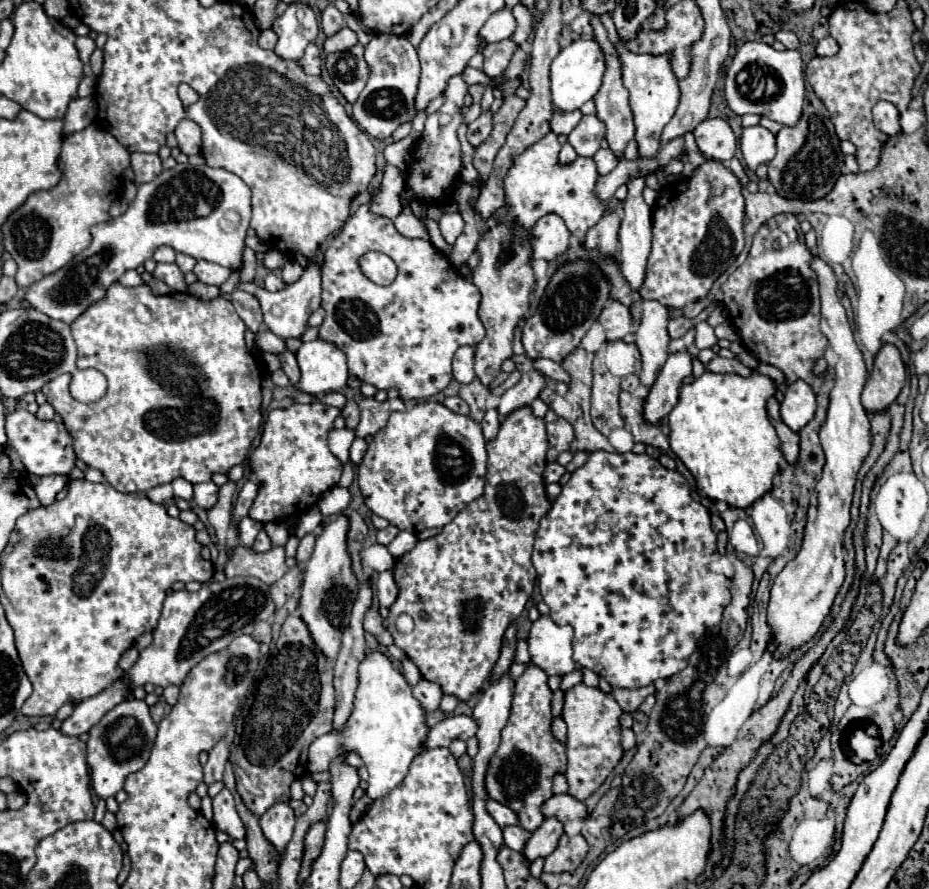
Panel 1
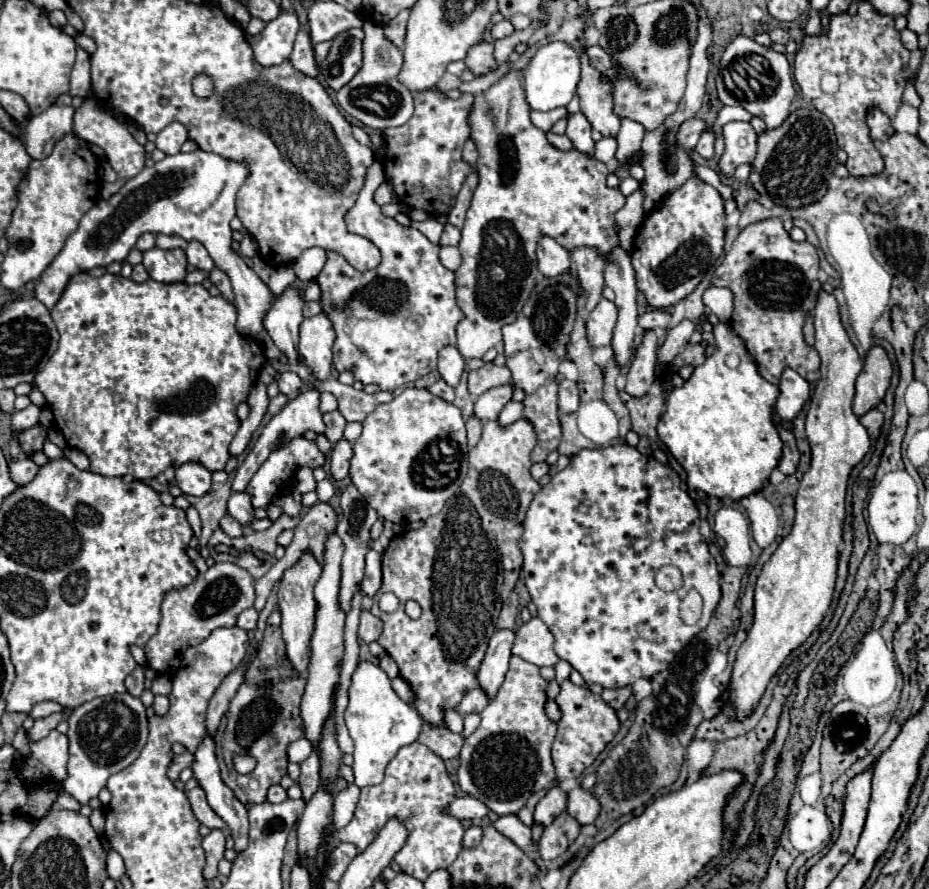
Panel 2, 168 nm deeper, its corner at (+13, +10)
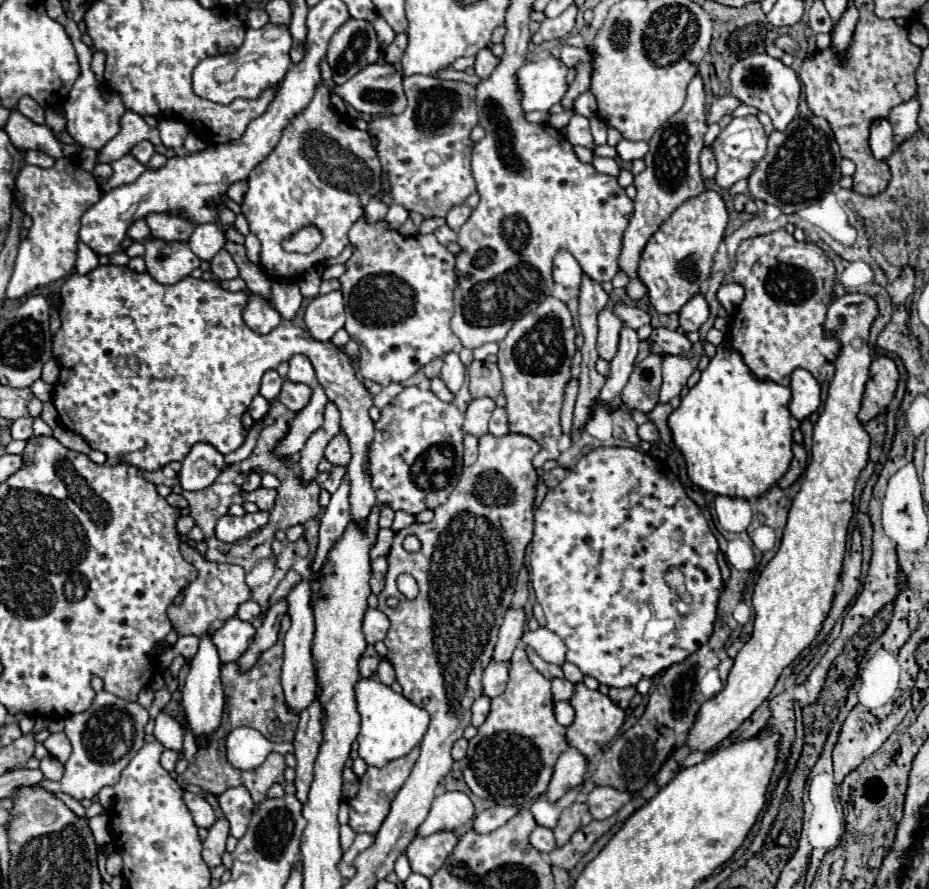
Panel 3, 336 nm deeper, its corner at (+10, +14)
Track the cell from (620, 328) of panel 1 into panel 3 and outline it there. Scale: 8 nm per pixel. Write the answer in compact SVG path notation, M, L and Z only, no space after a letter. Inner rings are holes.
M605 307L599 313L599 337L597 337L597 351L599 357L603 357L605 361L611 361L611 357L617 353L619 331L621 331L621 319L615 315L611 307Z

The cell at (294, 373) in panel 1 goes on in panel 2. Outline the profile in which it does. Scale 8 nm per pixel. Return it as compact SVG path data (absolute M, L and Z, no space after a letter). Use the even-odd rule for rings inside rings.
M286 371L286 373L282 373L282 375L278 377L278 389L280 389L280 393L286 395L286 397L298 393L300 387L302 387L302 381L300 381L300 377L298 377L296 373L292 373L292 371Z

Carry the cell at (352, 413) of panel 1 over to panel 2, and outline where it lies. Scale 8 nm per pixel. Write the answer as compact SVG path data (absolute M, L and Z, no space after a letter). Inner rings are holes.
M332 411L332 413L324 413L324 423L326 423L326 439L336 445L338 441L344 439L344 427L346 427L346 419L342 417L340 411Z

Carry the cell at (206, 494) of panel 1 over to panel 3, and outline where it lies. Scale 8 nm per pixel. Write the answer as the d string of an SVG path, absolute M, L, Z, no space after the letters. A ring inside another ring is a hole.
M207 443L193 445L181 465L179 481L185 491L201 491L213 485L219 473L225 469L223 455Z

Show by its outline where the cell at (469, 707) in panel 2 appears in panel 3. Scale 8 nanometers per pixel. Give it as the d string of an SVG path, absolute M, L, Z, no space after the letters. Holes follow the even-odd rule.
M491 661L491 665L483 673L483 695L493 699L499 693L503 693L507 685L507 673L509 673L509 663Z

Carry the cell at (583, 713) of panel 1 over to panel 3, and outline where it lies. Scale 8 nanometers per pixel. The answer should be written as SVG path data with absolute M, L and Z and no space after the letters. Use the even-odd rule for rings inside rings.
M575 683L575 691L573 691L569 703L575 709L575 719L567 727L567 733L565 733L567 745L575 747L585 759L591 759L617 735L619 727L625 721L625 711L621 707L617 707L607 695L601 695L599 691L589 691L583 683Z

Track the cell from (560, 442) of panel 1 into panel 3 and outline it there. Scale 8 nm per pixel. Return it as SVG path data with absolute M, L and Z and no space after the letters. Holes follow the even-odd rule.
M547 297L535 311L515 321L507 337L499 343L497 367L503 375L509 429L513 433L529 435L541 445L541 451L533 459L537 469L547 459L559 457L557 445L563 435L559 411L563 403L563 387L571 379L571 359L575 349L575 327L571 313L567 305L555 297Z

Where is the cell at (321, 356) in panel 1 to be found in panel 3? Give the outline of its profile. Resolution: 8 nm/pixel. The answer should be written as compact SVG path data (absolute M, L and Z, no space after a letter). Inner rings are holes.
M331 291L327 295L319 295L311 299L305 311L307 331L315 341L331 341L331 337L345 323L345 307L339 291Z

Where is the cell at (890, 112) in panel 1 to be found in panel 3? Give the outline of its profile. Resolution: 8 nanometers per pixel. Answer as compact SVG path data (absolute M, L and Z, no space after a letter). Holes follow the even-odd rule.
M875 119L871 125L871 151L877 159L887 159L895 149L893 143L893 129L887 119Z

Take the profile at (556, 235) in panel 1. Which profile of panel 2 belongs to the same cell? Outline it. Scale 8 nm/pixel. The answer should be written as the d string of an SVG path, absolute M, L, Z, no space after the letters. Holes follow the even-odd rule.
M544 237L540 241L540 247L536 253L538 253L538 267L546 277L558 277L570 271L572 267L570 253L550 237Z

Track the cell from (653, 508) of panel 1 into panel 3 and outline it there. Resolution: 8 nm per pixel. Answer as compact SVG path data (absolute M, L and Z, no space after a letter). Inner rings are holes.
M597 447L597 449L589 451L569 471L569 475L559 481L557 487L547 491L543 503L539 505L539 509L535 513L535 527L533 527L533 541L531 541L531 583L533 583L535 595L537 595L537 603L543 607L543 613L547 619L547 629L557 633L567 647L567 661L575 663L583 675L595 677L599 683L603 683L607 687L629 687L629 685L637 685L645 677L657 675L659 671L667 669L673 663L683 661L685 657L695 653L703 643L709 641L713 623L715 623L717 601L723 591L723 577L721 577L721 569L717 565L717 553L719 553L719 545L707 525L707 519L703 517L701 509L689 499L689 495L685 493L677 475L665 463L657 463L653 457L649 457L637 449L631 449L631 447ZM675 565L685 575L687 591L693 597L691 605L683 605L683 601L675 593L671 593L663 581L663 571L667 567L675 567Z

